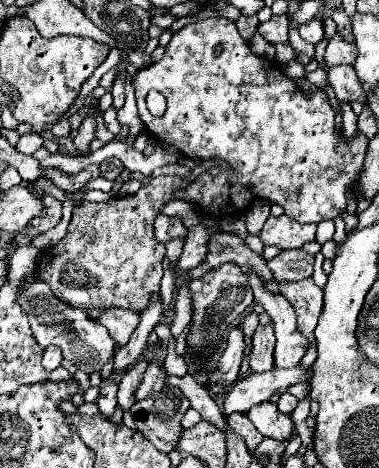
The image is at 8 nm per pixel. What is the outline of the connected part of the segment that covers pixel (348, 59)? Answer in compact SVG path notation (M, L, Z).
M336 34L328 46L326 46L326 52L324 52L324 62L328 66L354 66L354 58L358 56L358 48L350 42L344 42L340 38L340 34Z

